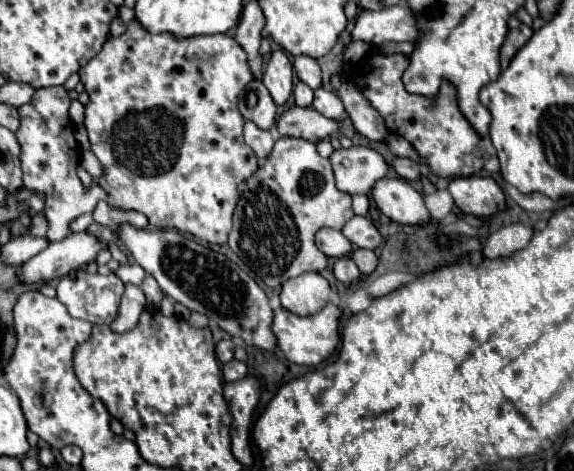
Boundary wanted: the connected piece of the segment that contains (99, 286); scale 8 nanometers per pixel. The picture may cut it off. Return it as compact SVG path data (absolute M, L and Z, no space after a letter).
M79 270L71 276L61 278L57 284L57 298L67 306L69 314L75 318L89 320L93 324L113 322L113 318L117 316L117 308L119 308L117 304L119 304L121 294L123 294L123 282L115 274L99 276L99 274L87 274L83 270Z

